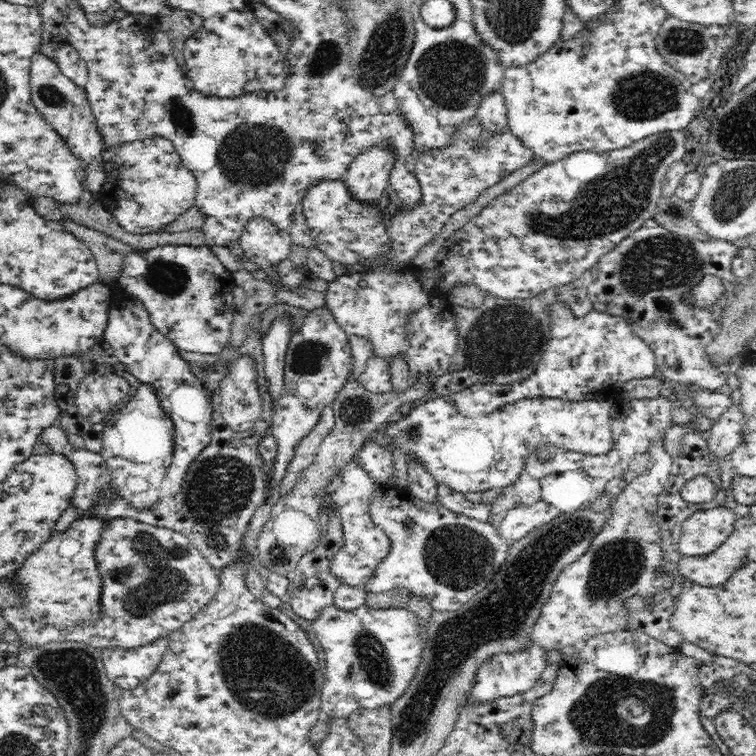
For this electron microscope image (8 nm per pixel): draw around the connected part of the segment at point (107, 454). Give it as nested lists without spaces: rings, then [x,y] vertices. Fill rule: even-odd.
[[[142,382],[134,396],[123,409],[101,425],[104,429],[104,446],[100,455],[104,457],[112,484],[118,496],[135,511],[147,511],[164,498],[161,484],[171,465],[174,454],[174,423],[164,410],[155,386]]]

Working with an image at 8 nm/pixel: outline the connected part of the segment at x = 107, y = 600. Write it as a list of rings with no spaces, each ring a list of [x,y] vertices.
[[[111,519],[98,546],[104,578],[104,616],[92,628],[74,633],[70,641],[84,640],[93,648],[136,650],[167,640],[219,591],[219,572],[190,539],[176,532],[134,519]]]

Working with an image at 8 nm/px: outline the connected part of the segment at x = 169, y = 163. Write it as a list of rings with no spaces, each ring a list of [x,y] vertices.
[[[164,137],[136,139],[105,148],[108,172],[106,183],[97,199],[132,234],[162,233],[188,208],[196,205],[197,178],[186,168],[180,152]]]

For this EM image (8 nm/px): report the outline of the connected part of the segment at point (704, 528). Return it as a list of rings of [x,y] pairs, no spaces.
[[[724,506],[696,511],[683,522],[678,552],[682,557],[712,554],[734,532],[737,519],[732,509]]]

